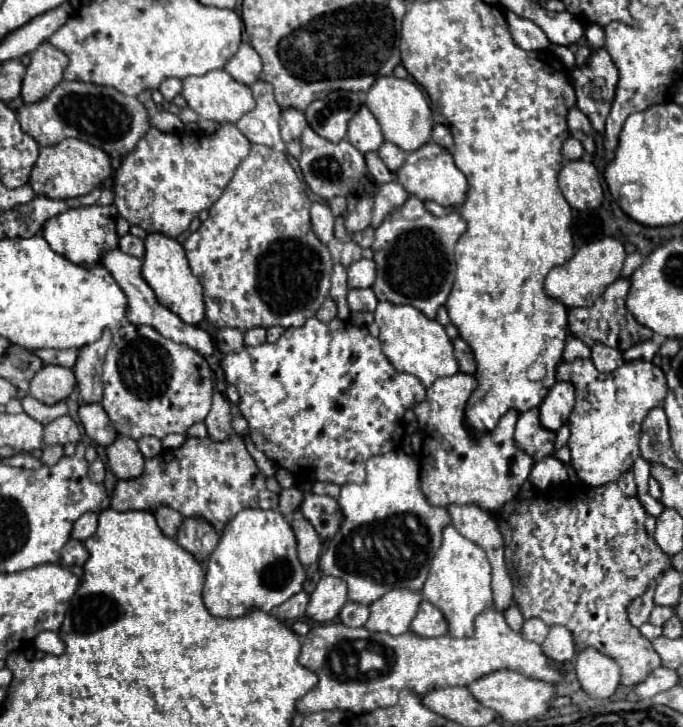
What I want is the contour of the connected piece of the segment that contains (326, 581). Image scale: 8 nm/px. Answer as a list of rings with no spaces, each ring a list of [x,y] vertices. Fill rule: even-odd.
[[[323,576],[309,600],[307,618],[319,624],[333,622],[347,602],[347,584],[335,576]]]

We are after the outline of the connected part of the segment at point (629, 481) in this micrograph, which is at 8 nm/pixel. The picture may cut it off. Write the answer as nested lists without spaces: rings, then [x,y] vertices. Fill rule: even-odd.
[[[625,472],[621,478],[619,478],[619,488],[625,496],[637,496],[637,486],[635,486],[635,480],[633,480],[633,472]]]

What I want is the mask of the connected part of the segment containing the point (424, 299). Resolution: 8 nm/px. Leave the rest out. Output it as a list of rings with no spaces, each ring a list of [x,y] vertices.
[[[411,196],[399,210],[389,214],[385,222],[375,230],[373,260],[377,264],[377,278],[371,286],[379,302],[409,304],[421,310],[429,320],[435,320],[437,310],[447,302],[455,280],[453,248],[467,224],[457,212],[449,212],[441,218],[429,214],[423,202]]]

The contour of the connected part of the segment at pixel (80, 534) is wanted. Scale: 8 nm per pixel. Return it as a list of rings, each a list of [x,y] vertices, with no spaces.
[[[85,512],[75,524],[73,524],[73,532],[71,538],[75,540],[87,540],[89,536],[93,536],[97,530],[97,512]]]

